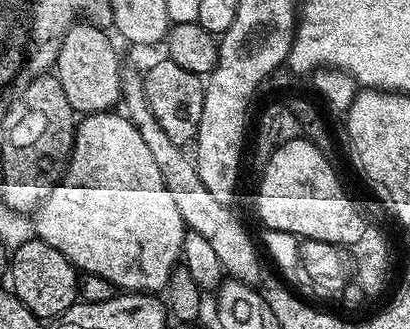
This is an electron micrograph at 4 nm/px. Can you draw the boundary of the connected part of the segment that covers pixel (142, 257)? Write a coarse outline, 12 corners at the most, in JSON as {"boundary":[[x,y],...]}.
{"boundary":[[125,114],[77,124],[33,234],[162,293],[188,230]]}

